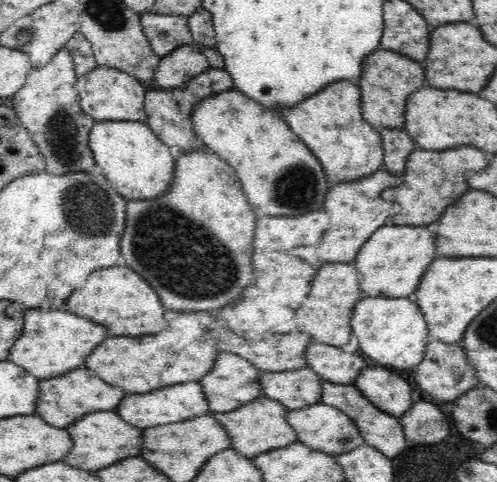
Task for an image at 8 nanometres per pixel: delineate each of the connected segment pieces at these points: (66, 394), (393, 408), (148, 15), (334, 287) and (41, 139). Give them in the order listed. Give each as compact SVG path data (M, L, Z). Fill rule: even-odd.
M86 366L73 368L63 375L50 379L39 379L39 395L35 414L44 422L58 428L66 428L81 416L91 412L109 411L115 409L126 394L121 388L106 384Z
M364 367L353 385L376 407L390 416L403 415L412 403L412 387L386 367Z
M146 11L141 15L141 25L154 52L162 58L170 54L172 50L182 45L198 47L206 52L206 48L195 44L189 26L188 16L164 15Z
M328 262L328 264L320 265L310 282L310 292L306 302L296 309L294 320L280 324L280 328L276 328L276 332L288 335L288 332L298 330L302 334L310 335L314 342L335 347L346 344L350 340L350 335L353 334L351 316L354 305L364 297L359 287L359 278L359 272L353 264Z
M64 46L46 67L32 67L24 86L11 98L11 108L44 156L45 170L55 175L67 172L90 173L97 165L90 149L89 135L95 120L81 108L76 91L77 78L72 55Z

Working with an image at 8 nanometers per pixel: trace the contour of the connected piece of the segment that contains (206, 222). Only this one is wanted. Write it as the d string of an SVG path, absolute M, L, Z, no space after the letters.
M198 150L198 152L180 152L175 153L175 171L172 182L169 184L167 191L152 200L129 200L126 203L126 224L121 236L120 248L121 254L126 260L126 264L138 272L144 280L148 280L148 284L152 284L152 288L156 288L162 304L170 310L178 312L202 312L220 309L228 303L234 302L238 295L254 280L254 267L252 262L252 248L255 231L255 224L258 217L252 206L248 202L246 194L244 194L240 179L236 171L225 160L222 160L216 153L209 150Z

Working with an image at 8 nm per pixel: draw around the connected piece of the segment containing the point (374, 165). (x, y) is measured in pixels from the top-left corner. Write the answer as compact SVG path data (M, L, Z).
M344 80L329 84L320 92L312 94L307 100L296 104L296 106L283 108L279 116L288 123L288 126L321 162L329 185L363 179L363 176L381 170L384 162L382 138L378 128L373 127L362 115L362 93L360 93L356 83Z

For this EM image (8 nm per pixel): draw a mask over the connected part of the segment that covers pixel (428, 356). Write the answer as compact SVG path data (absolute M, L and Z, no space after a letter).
M433 336L427 340L424 358L413 369L412 376L414 376L414 382L418 384L418 388L423 390L425 397L438 398L438 400L447 402L452 402L463 392L480 386L473 364L468 362L462 346L459 343L440 342Z

